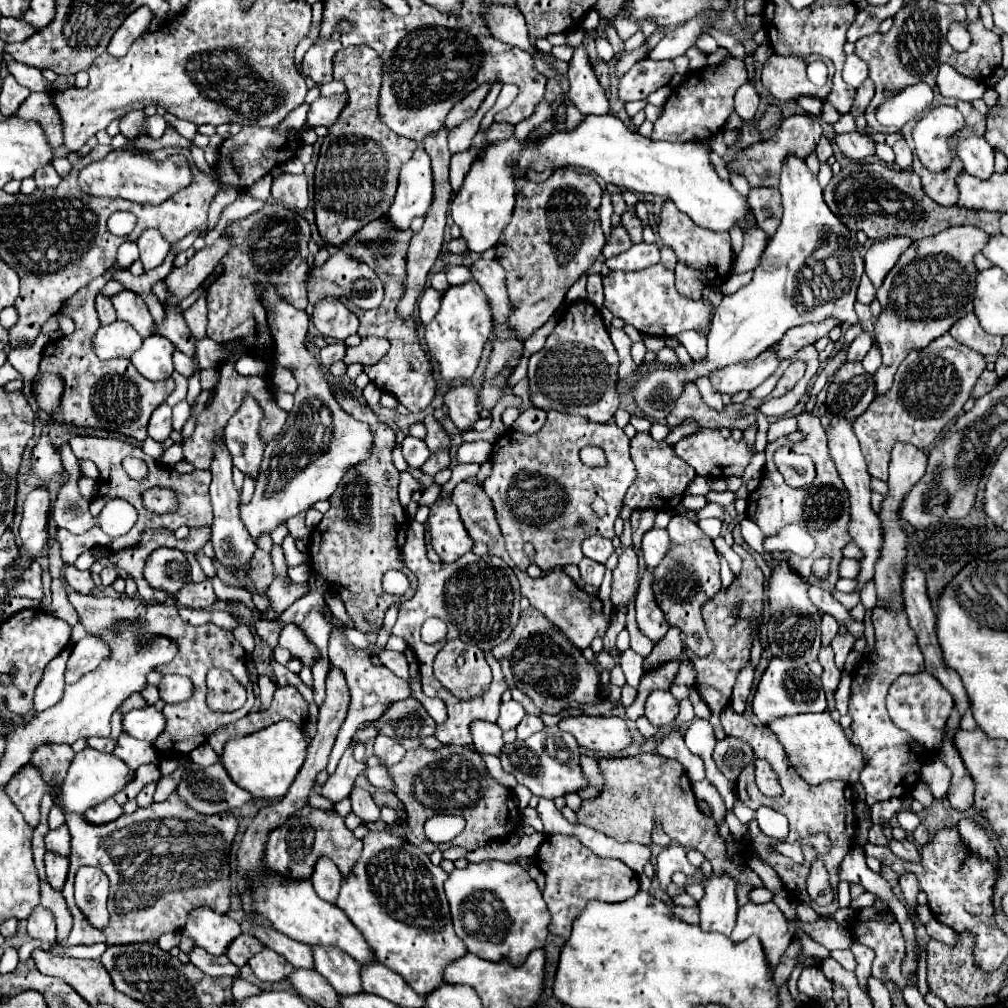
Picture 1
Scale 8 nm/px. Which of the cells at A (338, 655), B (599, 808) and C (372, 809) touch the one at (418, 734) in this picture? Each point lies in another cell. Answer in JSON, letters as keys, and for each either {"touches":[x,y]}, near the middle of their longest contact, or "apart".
{"A":{"touches":[389,707]},"B":"apart","C":"apart"}

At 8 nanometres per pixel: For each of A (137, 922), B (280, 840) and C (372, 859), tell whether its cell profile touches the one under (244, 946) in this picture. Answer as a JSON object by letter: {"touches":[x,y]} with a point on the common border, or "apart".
{"A":"apart","B":"apart","C":"apart"}

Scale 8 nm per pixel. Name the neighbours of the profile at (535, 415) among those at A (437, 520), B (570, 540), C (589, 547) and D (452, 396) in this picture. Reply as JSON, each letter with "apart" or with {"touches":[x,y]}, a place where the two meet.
{"A":"apart","B":{"touches":[532,433]},"C":"apart","D":"apart"}

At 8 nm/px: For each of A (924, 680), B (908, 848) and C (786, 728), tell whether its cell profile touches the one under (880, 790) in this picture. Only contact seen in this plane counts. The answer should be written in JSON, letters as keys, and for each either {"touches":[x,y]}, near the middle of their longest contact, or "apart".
{"A":{"touches":[892,720]},"B":"apart","C":{"touches":[864,757]}}

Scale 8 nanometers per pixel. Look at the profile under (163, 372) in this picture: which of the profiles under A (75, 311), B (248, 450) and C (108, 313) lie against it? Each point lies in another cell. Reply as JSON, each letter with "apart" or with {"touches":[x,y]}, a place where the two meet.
{"A":{"touches":[144,376]},"B":"apart","C":"apart"}

